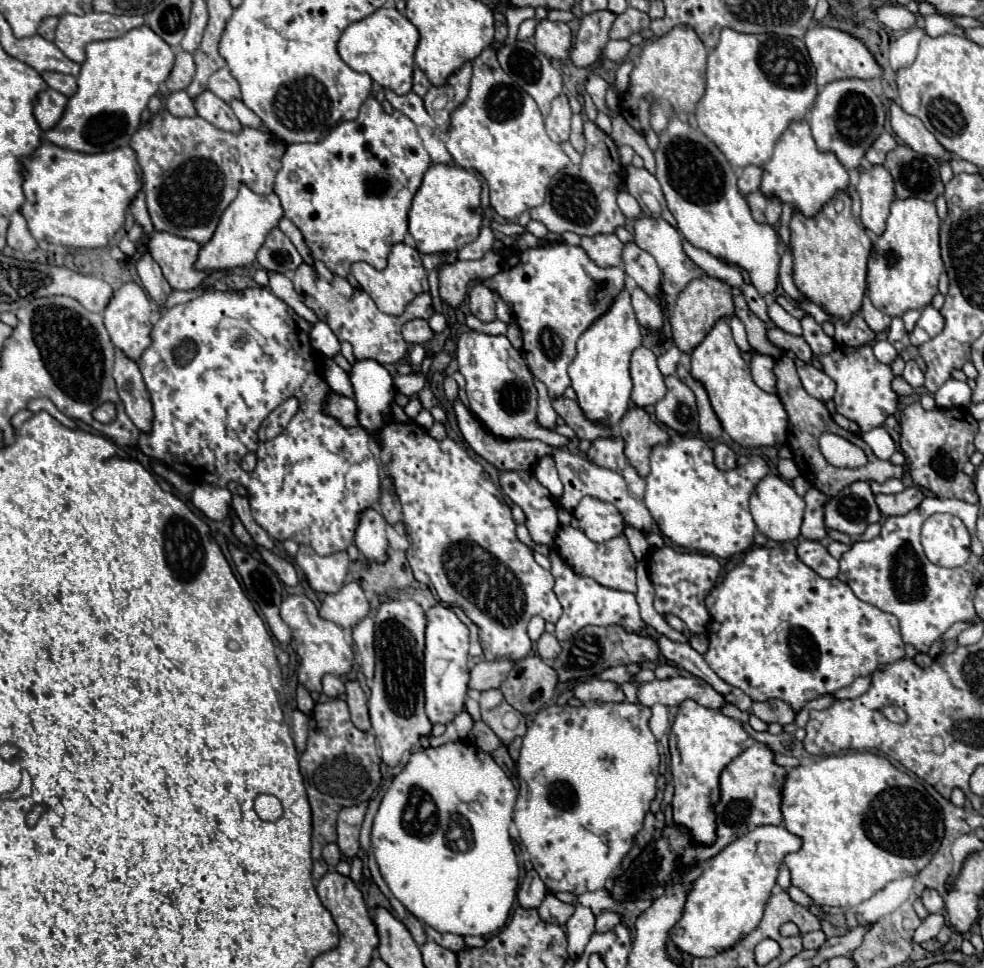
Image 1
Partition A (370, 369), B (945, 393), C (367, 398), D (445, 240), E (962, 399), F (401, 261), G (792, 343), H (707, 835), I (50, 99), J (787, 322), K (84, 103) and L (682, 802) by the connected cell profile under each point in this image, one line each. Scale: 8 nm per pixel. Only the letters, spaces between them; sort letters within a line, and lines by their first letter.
A C
B E
D
F
G
H L
I
J
K

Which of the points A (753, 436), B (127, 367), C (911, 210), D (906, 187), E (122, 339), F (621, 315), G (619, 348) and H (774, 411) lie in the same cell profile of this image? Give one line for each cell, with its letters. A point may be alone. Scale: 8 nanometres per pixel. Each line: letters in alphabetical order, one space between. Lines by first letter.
A H
B
C
D
E
F G

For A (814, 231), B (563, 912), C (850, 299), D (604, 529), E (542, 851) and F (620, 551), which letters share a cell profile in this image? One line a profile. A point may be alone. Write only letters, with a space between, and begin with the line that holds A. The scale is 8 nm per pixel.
A C
B
D
E
F

